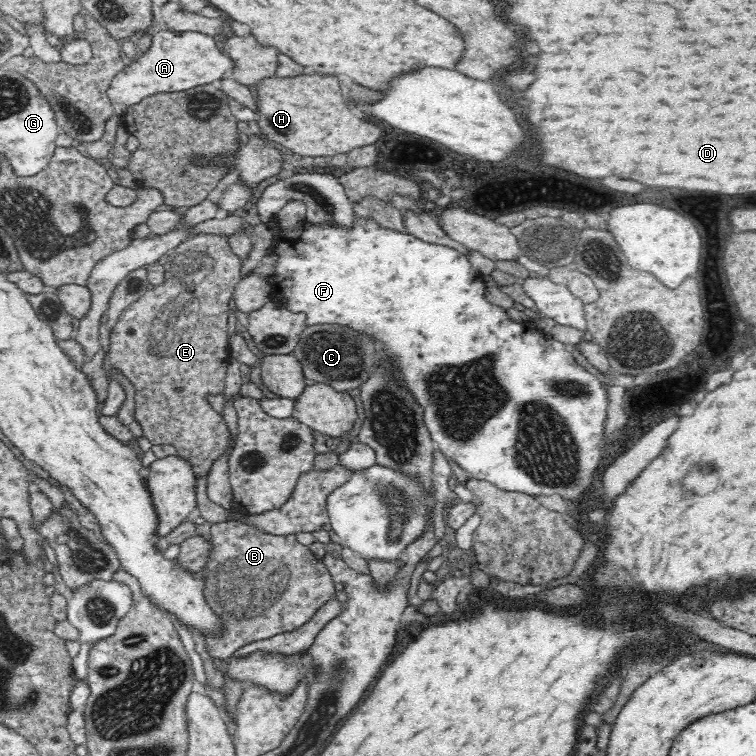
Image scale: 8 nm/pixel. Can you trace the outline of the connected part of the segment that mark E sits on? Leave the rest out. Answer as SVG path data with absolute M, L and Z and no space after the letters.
M200 233L200 234L195 234L192 237L186 237L185 239L183 239L183 241L179 244L179 246L170 250L161 261L162 261L162 264L165 265L166 282L162 283L160 286L152 287L150 291L145 292L145 295L142 296L141 299L138 299L135 303L132 303L128 308L126 308L126 310L123 310L123 313L119 316L118 322L114 325L114 328L111 330L111 333L109 334L110 348L109 348L109 351L107 352L107 355L105 356L105 366L109 370L110 376L111 376L110 370L112 368L117 369L118 371L120 371L122 375L125 375L126 378L128 378L128 380L136 388L136 395L135 395L135 406L136 406L135 409L136 410L135 410L134 418L136 421L140 422L140 424L142 425L143 432L144 432L143 436L146 437L146 439L148 439L152 445L171 445L172 447L176 448L176 451L177 451L176 454L178 456L188 457L189 461L193 464L193 469L194 469L194 472L197 473L197 476L206 479L210 472L210 469L213 467L214 462L216 462L216 460L218 460L218 458L220 458L220 456L222 456L222 454L226 452L226 448L228 448L228 446L232 444L232 432L230 432L230 430L228 430L228 426L226 426L226 423L228 422L224 420L223 416L220 416L220 414L218 414L217 410L215 410L214 408L212 408L212 406L210 406L210 404L208 404L207 396L208 394L214 394L214 395L222 394L224 389L224 376L226 376L227 374L227 368L230 366L230 361L233 360L233 358L231 357L230 348L228 348L228 334L226 333L226 330L228 330L228 316L230 316L231 309L233 307L232 305L233 294L237 284L240 283L243 278L242 274L240 273L240 270L242 270L242 259L237 254L234 254L233 248L229 245L228 236Z

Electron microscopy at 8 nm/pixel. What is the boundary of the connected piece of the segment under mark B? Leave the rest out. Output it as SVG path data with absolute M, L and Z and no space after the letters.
M223 520L210 526L213 555L200 573L205 573L205 595L214 612L225 620L225 636L214 639L214 657L232 657L247 644L264 640L277 634L287 633L308 624L322 604L335 594L332 575L308 546L296 541L295 535L276 536L258 528L250 521Z

